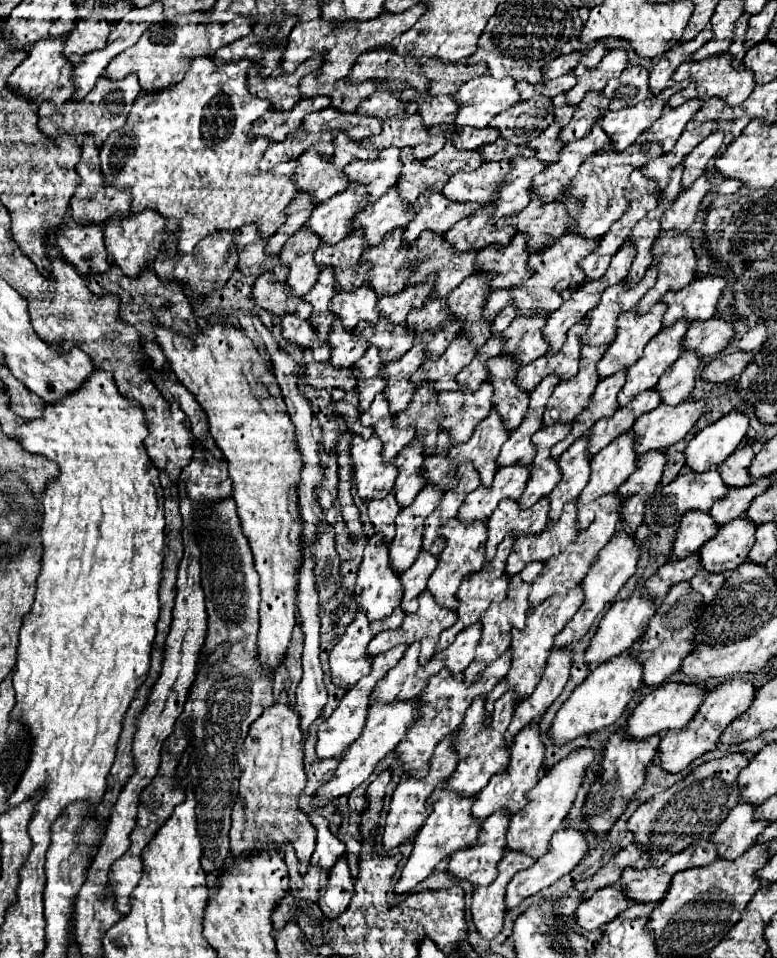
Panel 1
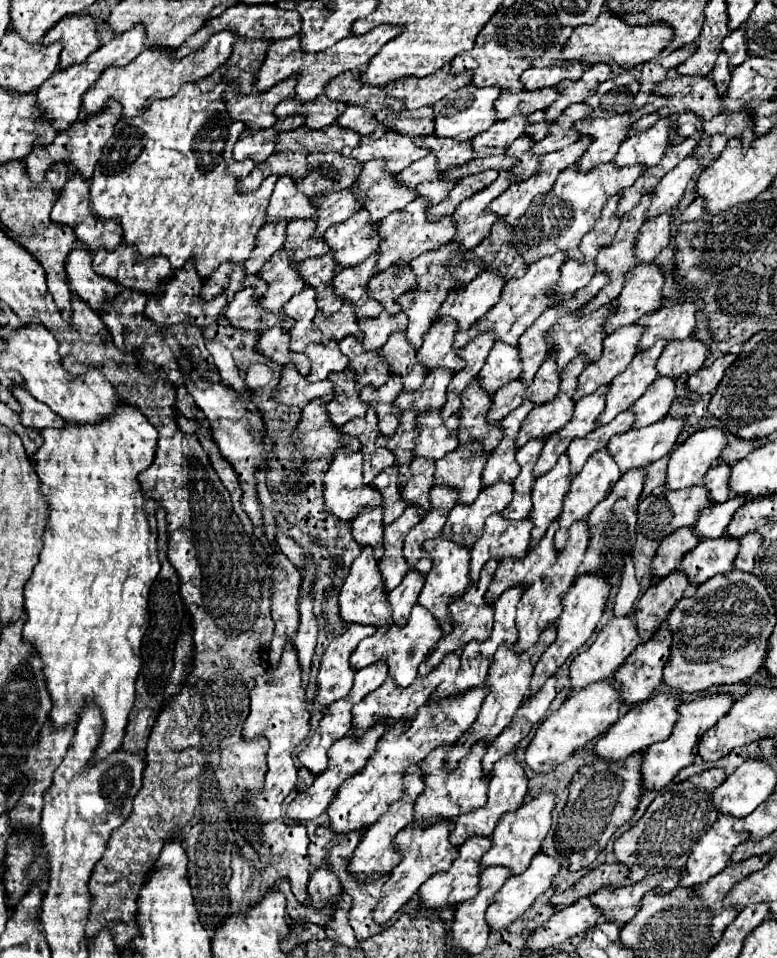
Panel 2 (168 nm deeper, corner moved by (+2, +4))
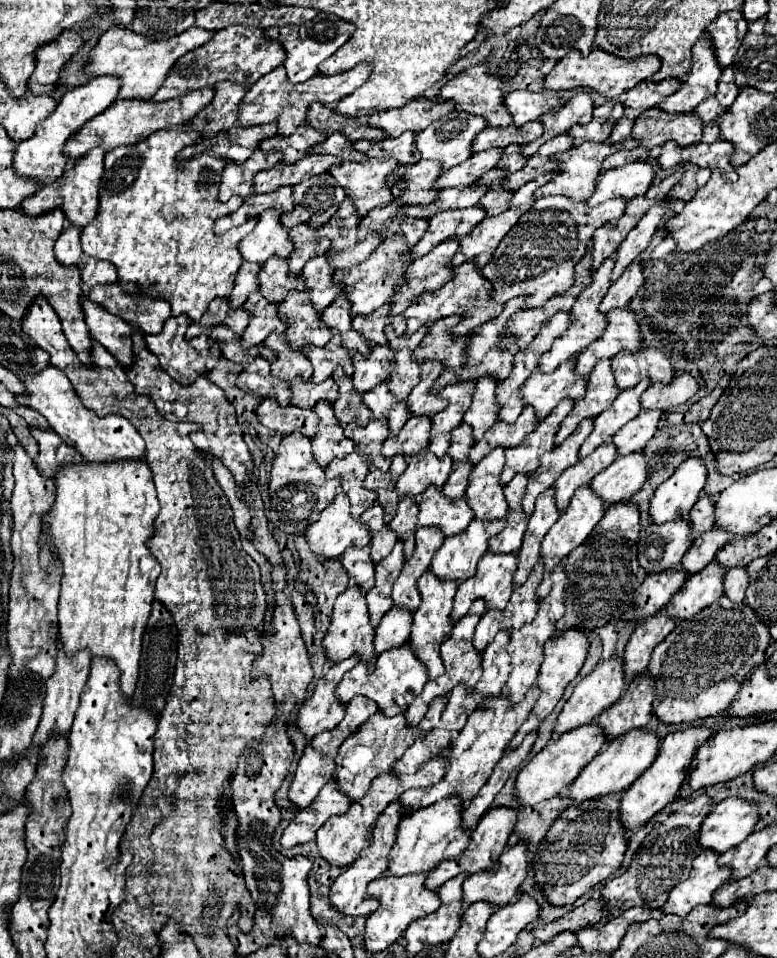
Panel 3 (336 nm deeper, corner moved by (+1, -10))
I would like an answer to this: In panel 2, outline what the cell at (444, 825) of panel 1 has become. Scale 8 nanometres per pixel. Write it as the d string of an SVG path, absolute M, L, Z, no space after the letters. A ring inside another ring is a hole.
M416 821L408 823L406 829L402 829L396 835L396 845L402 851L402 861L398 863L396 869L392 869L390 879L382 887L382 899L378 901L374 909L374 921L384 923L388 921L410 897L414 897L420 889L420 885L432 877L438 871L450 869L452 861L458 857L460 847L450 843L450 831L452 831L454 821L438 821L436 825L416 825Z

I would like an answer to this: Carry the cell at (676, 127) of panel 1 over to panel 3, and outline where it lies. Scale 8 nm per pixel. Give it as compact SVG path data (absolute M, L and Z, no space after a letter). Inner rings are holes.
M635 161L625 167L601 173L601 179L597 179L595 193L585 203L589 203L589 207L597 207L599 203L613 197L631 201L639 195L645 195L651 181L653 181L653 167L645 161Z

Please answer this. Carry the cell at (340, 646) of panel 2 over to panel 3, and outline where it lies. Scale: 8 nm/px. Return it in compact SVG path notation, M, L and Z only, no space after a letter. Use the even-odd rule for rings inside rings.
M349 657L343 663L331 665L325 675L319 679L313 695L303 701L303 707L297 713L297 727L307 739L333 729L345 715L345 705L335 697L335 687L341 677L359 663L359 657Z

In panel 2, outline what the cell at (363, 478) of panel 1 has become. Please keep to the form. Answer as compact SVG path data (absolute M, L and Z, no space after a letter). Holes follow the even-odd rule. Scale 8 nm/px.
M346 447L340 449L340 453L334 455L330 469L326 471L324 477L324 501L326 501L326 511L332 513L334 517L342 521L350 521L362 511L364 507L376 507L382 505L380 491L372 489L372 485L364 485L364 475L362 475L362 453L360 451L348 451Z

